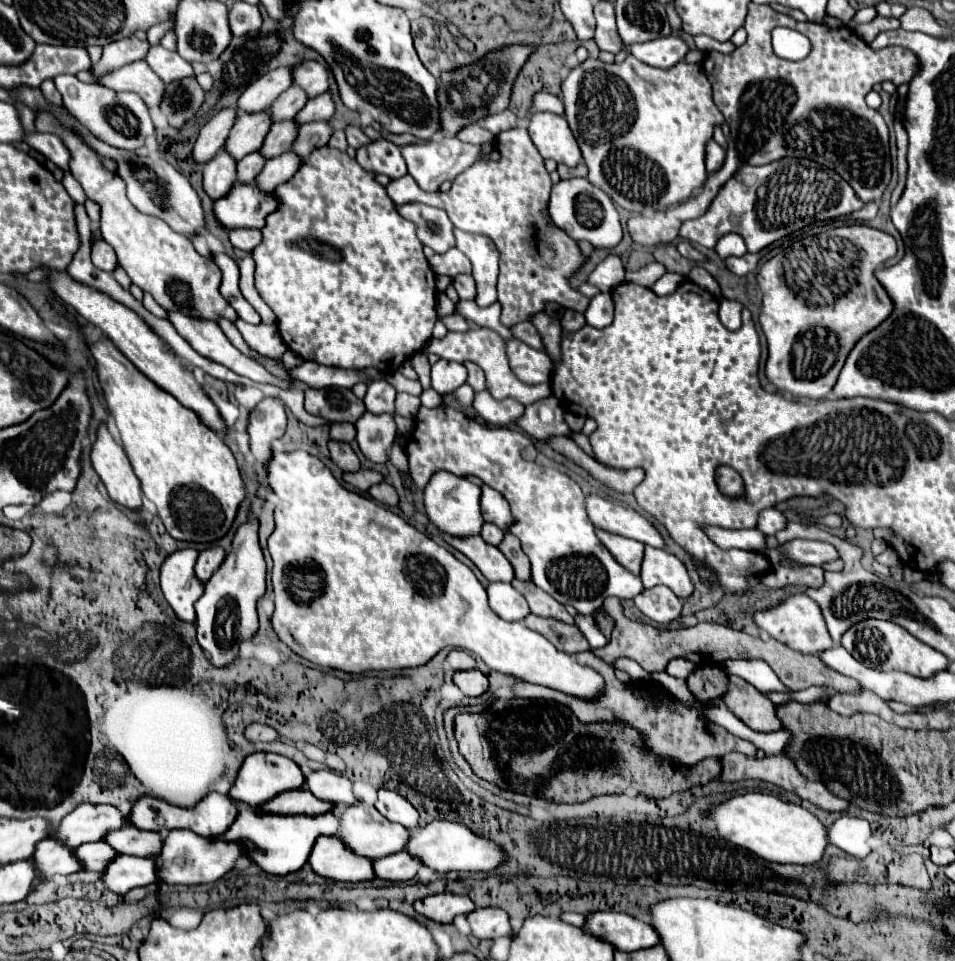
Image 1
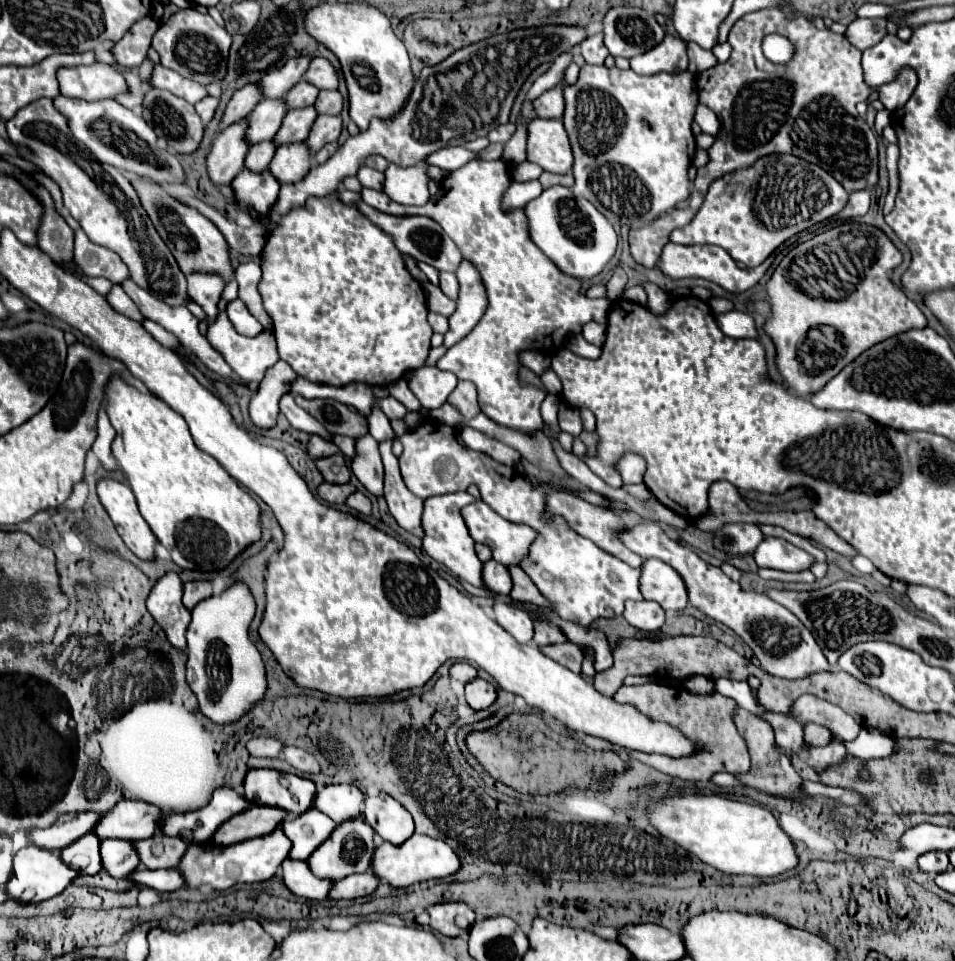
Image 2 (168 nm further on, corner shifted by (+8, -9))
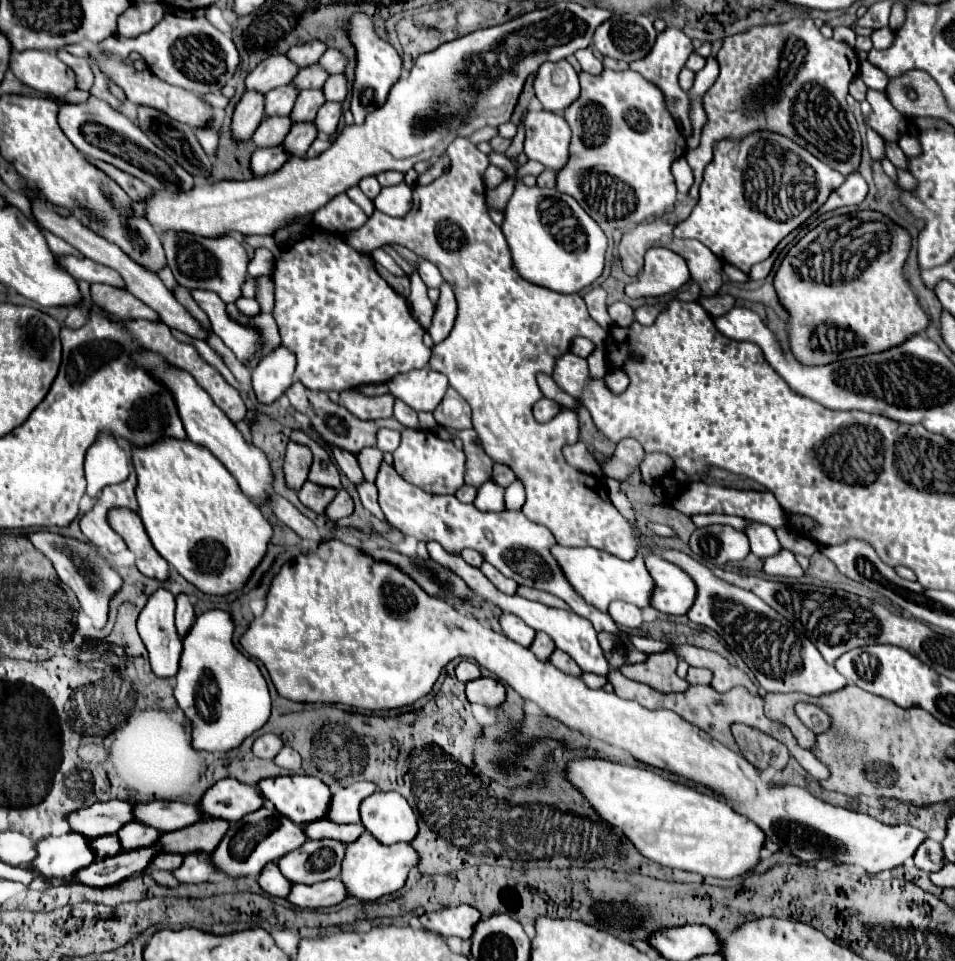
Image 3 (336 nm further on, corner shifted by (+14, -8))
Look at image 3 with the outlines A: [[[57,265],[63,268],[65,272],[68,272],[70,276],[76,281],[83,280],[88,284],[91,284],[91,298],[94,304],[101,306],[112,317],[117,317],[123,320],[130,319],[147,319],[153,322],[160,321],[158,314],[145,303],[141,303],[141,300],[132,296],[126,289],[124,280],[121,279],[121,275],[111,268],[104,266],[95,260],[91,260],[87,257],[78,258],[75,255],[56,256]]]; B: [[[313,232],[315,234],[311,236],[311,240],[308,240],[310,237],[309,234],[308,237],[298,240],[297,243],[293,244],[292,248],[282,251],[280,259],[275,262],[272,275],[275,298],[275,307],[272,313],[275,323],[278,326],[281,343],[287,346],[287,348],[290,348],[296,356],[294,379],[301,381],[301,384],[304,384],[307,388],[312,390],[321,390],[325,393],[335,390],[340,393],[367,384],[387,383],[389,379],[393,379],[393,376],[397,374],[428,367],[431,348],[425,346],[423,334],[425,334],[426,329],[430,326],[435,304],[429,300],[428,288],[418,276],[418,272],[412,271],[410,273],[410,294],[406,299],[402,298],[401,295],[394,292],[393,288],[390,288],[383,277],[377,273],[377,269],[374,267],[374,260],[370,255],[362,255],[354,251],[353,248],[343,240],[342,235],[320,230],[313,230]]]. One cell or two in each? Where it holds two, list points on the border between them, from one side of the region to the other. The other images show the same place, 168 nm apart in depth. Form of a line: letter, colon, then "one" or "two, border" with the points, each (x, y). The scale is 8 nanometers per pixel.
A: two, border (91, 285), (94, 282), (98, 282), (125, 289)
B: two, border (406, 299), (410, 314), (425, 329)

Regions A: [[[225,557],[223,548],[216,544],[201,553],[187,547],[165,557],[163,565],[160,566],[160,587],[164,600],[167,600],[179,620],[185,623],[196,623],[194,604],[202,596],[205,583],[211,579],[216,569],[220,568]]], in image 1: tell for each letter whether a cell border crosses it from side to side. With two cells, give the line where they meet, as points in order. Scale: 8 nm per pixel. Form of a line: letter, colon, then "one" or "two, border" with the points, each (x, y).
A: two, border (198, 553), (193, 571), (194, 576), (203, 585)

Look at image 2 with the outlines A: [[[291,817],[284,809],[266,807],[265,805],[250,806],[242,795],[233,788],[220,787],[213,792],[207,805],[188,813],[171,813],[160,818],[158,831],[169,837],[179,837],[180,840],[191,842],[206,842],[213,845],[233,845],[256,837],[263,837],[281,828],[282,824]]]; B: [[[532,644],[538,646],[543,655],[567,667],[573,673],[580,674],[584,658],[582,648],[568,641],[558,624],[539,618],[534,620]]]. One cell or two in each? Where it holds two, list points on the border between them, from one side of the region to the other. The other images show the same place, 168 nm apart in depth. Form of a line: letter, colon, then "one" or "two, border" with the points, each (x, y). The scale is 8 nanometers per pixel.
A: two, border (250, 806), (227, 820), (209, 842)
B: two, border (566, 640), (552, 644), (538, 646)

